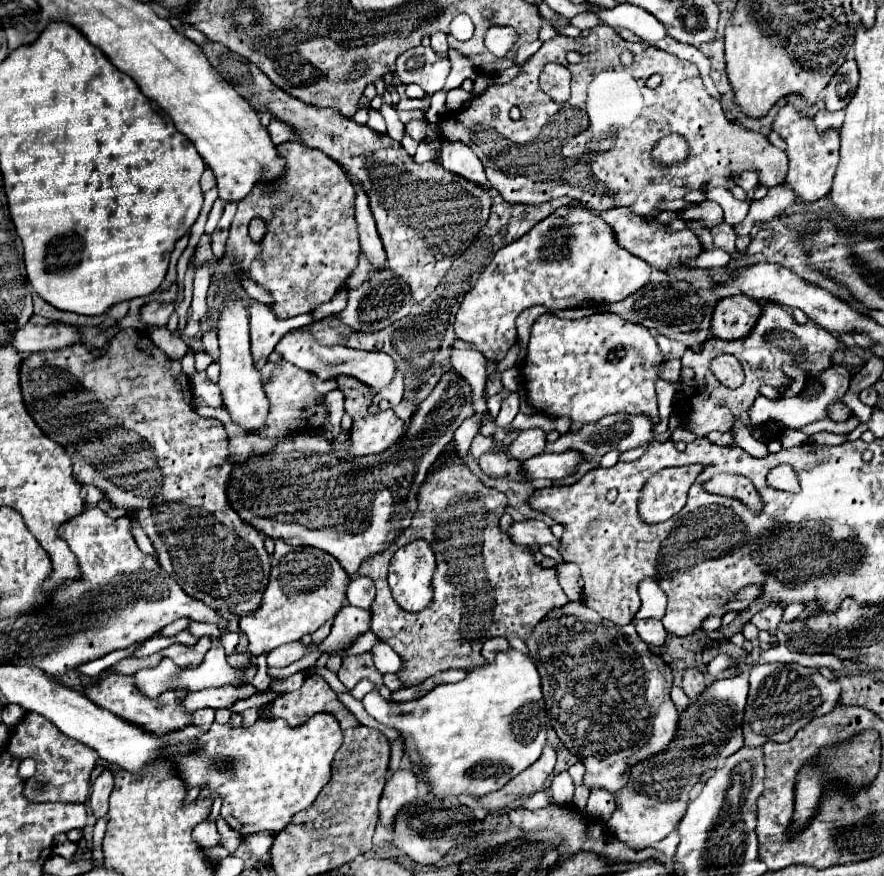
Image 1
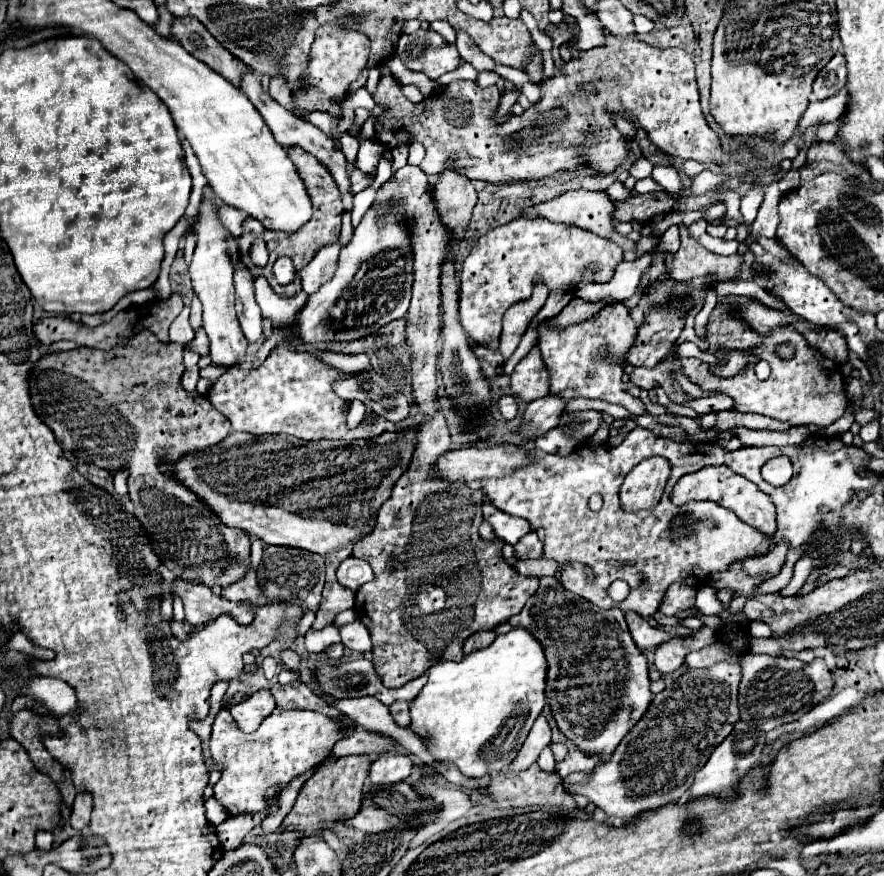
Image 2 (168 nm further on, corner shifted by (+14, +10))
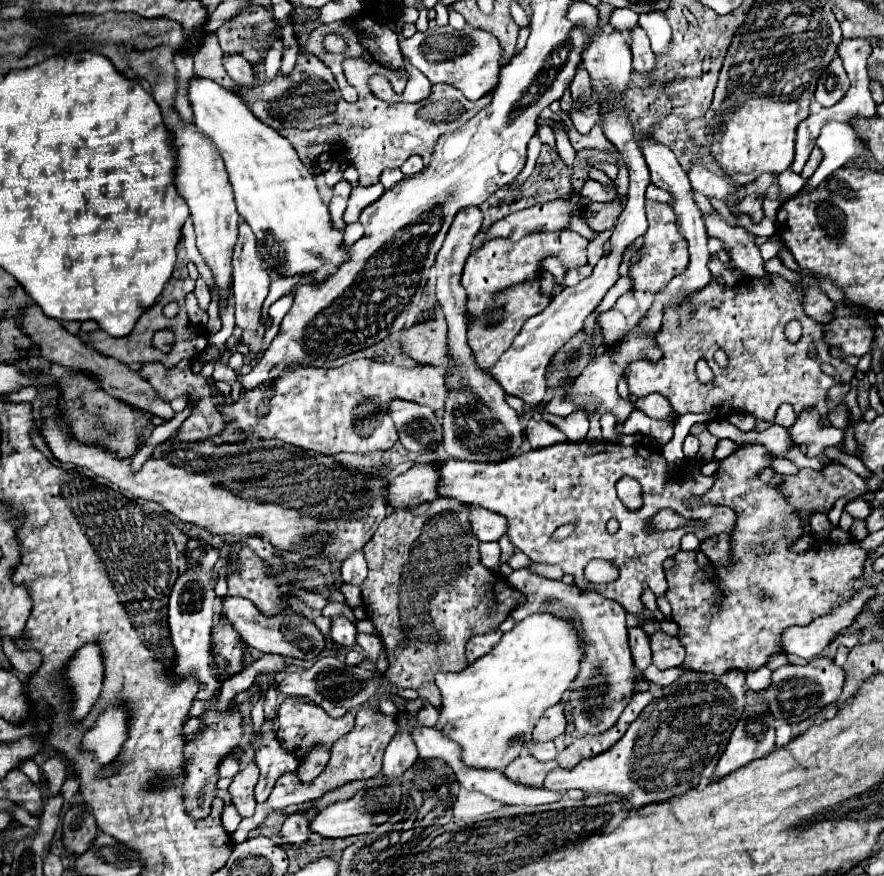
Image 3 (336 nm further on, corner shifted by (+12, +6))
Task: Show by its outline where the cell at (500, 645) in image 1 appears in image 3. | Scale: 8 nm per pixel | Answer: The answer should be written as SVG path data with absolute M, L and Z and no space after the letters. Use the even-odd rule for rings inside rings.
M500 628L498 630L492 630L492 632L484 632L484 634L472 636L468 640L468 644L466 644L466 658L468 658L468 662L472 664L480 656L488 654L498 644L500 638L502 638L502 630Z

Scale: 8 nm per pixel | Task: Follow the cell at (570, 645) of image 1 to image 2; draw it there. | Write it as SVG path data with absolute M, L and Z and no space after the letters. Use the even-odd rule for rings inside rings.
M540 578L540 588L534 596L528 598L526 606L520 614L512 616L512 628L526 628L530 634L542 644L548 660L546 674L546 702L550 704L552 716L560 728L560 732L582 752L590 752L590 756L598 756L600 760L610 760L614 748L620 744L622 736L630 732L630 728L646 714L650 706L650 678L648 678L648 660L634 644L624 612L620 608L602 610L572 592L566 592L558 578Z

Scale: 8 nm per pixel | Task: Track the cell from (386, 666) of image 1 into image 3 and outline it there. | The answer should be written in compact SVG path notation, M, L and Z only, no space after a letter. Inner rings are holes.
M334 616L330 626L330 638L340 646L356 644L356 626L346 616Z

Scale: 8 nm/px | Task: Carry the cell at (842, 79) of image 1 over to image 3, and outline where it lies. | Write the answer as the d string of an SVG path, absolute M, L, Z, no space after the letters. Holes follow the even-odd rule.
M836 56L820 74L816 86L816 102L822 106L834 106L848 92L848 74L842 66L842 60Z

